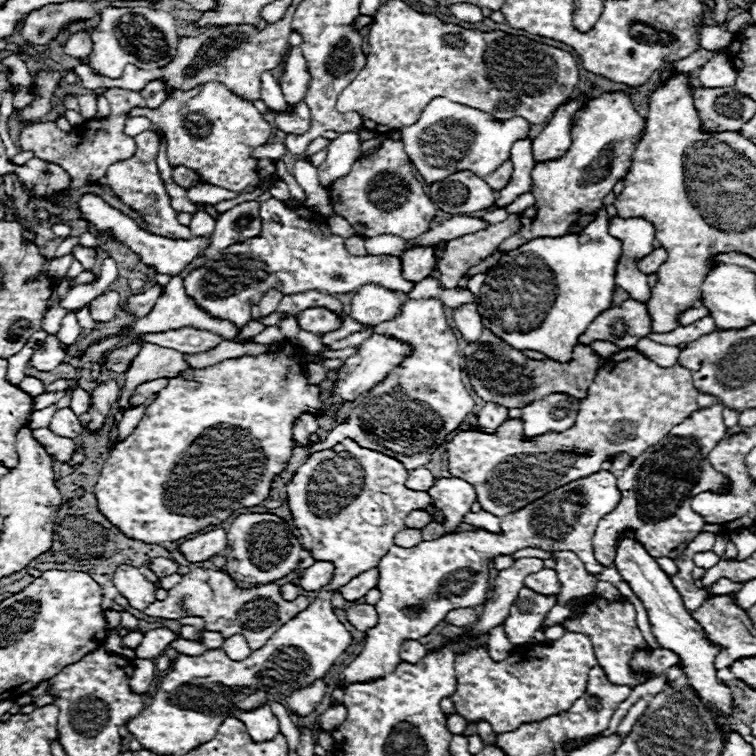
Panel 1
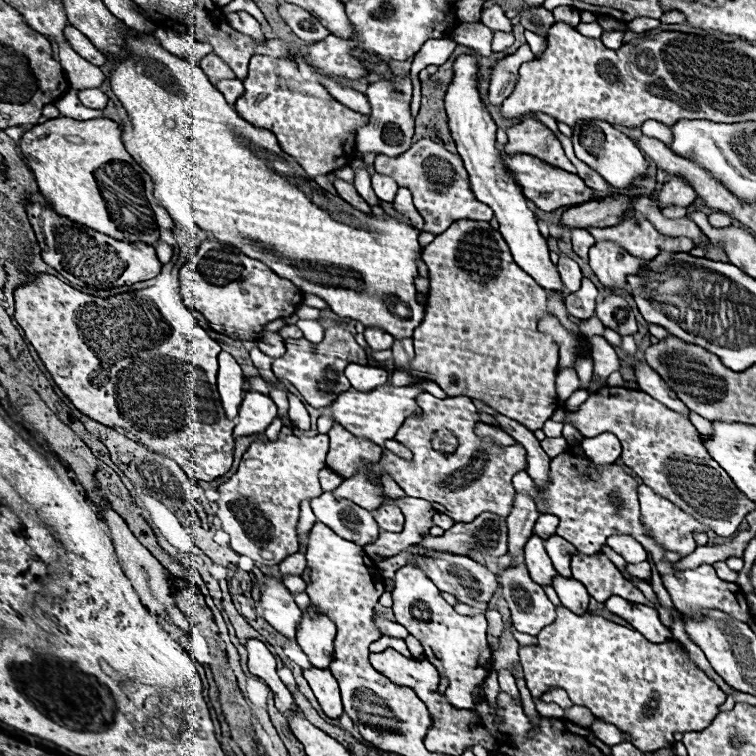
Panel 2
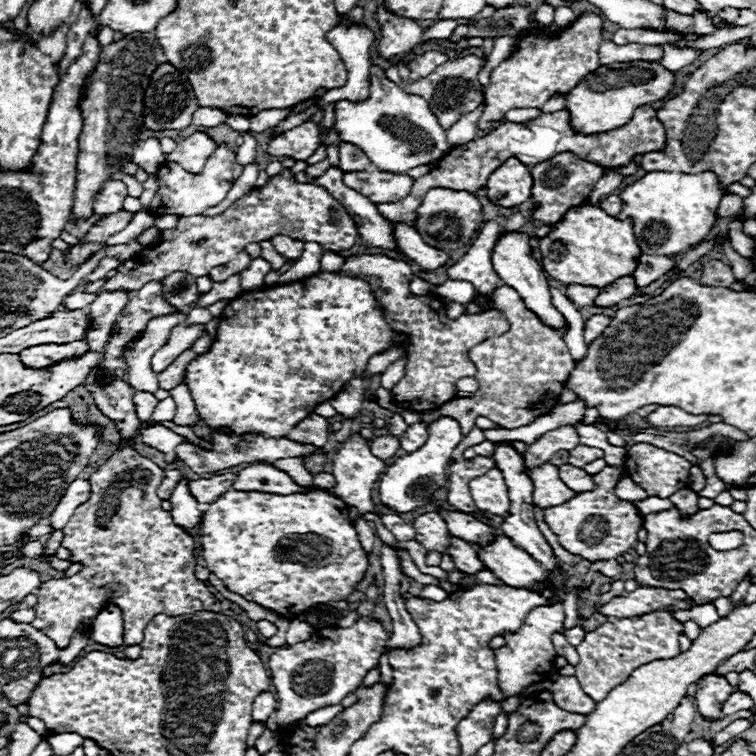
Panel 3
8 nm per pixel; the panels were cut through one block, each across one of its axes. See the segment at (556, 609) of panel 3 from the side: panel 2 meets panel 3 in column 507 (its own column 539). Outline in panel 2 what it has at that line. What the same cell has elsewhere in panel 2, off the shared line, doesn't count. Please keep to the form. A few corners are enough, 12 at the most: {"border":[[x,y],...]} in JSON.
{"border":[[558,606],[520,646],[642,752],[706,728],[726,694],[678,642]]}

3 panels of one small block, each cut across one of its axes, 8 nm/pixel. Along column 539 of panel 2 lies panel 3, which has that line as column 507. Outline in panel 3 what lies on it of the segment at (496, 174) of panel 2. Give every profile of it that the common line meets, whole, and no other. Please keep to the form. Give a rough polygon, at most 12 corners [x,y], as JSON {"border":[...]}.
{"border":[[504,230],[492,266],[526,308],[562,330],[526,232]]}

